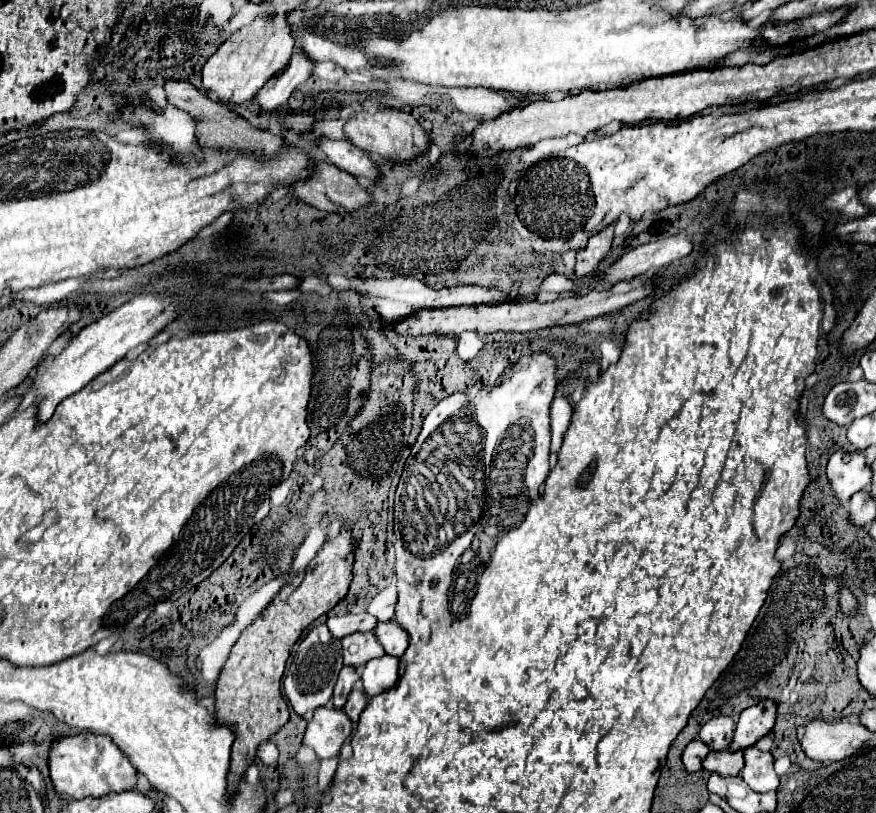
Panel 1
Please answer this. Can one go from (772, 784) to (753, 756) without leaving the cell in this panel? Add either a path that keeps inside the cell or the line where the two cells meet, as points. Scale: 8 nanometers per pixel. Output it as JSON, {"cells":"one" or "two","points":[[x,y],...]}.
{"cells":"one","points":[[770,775],[756,763]]}

